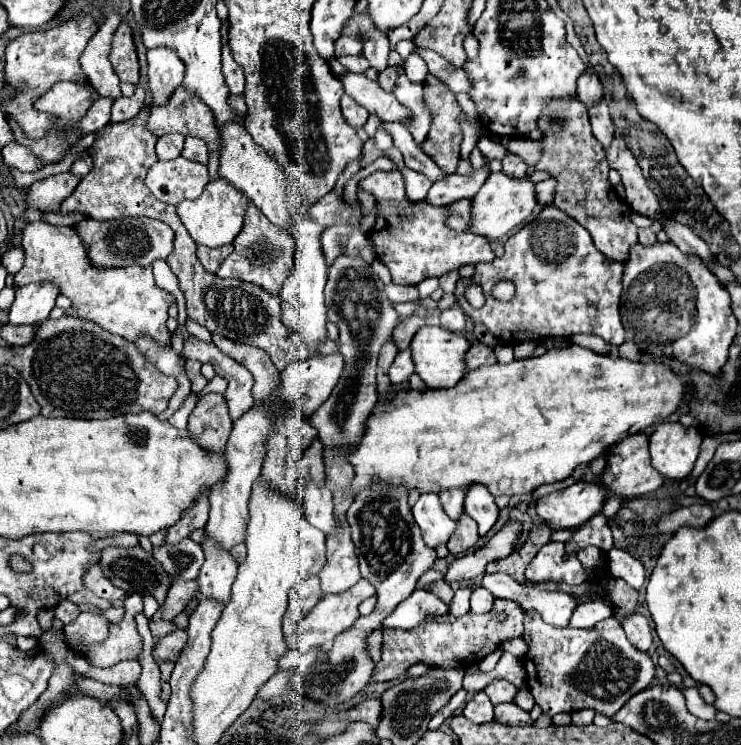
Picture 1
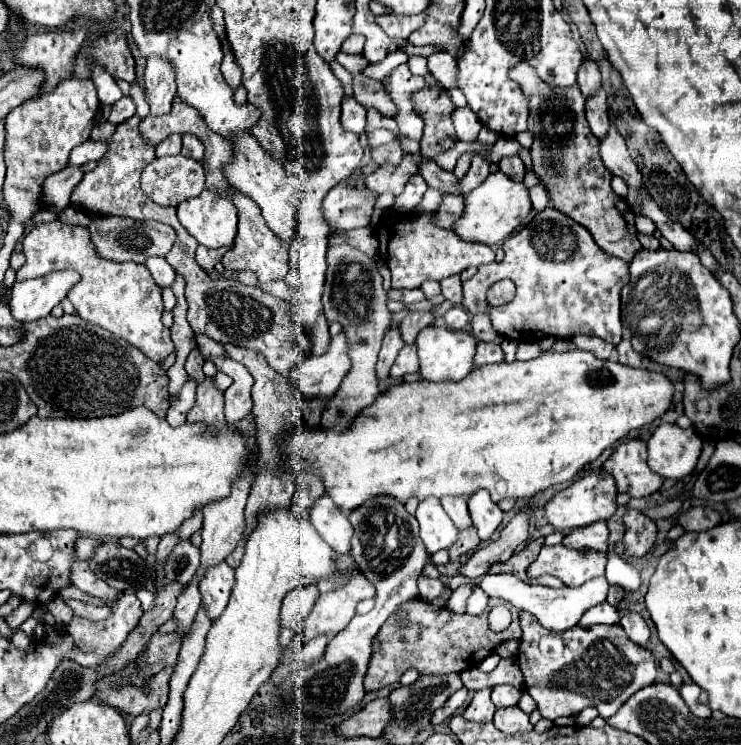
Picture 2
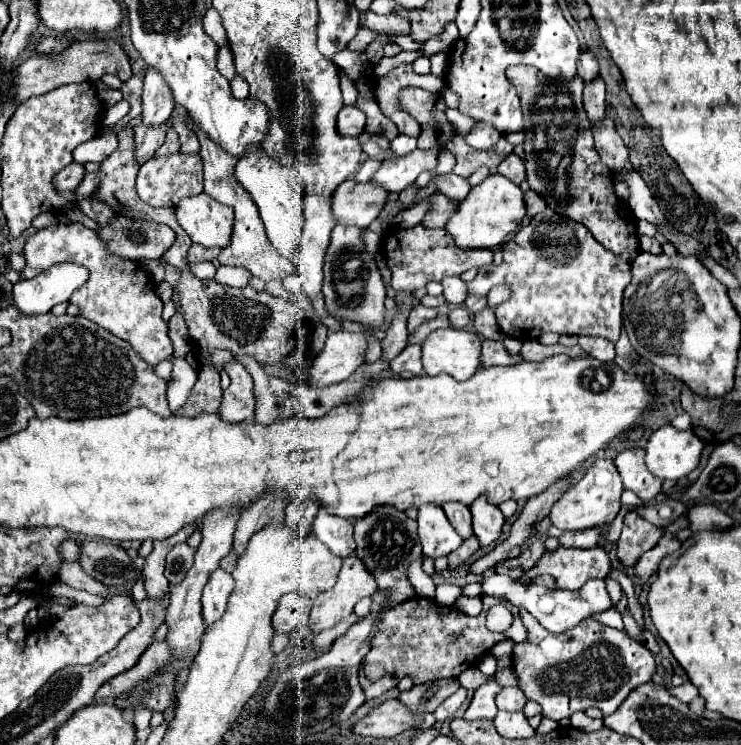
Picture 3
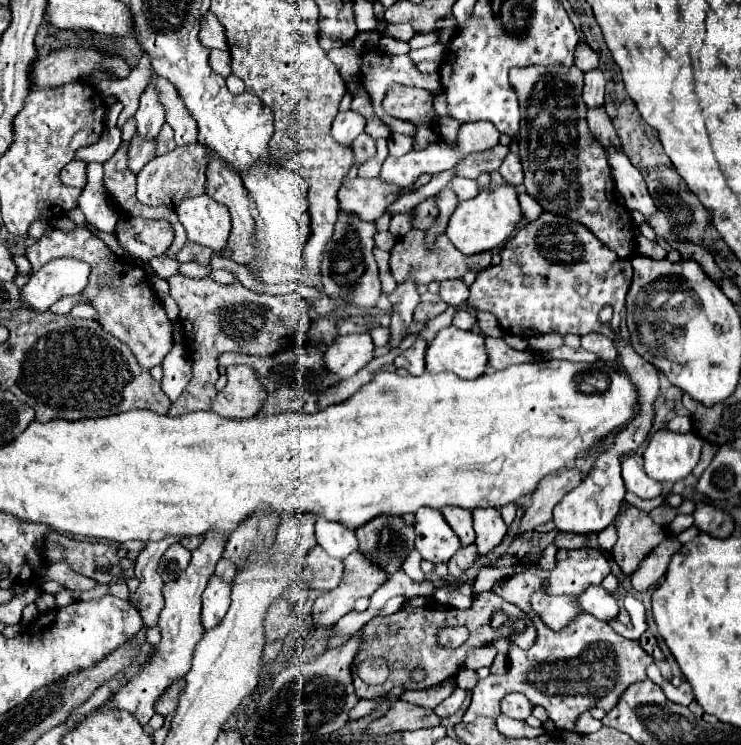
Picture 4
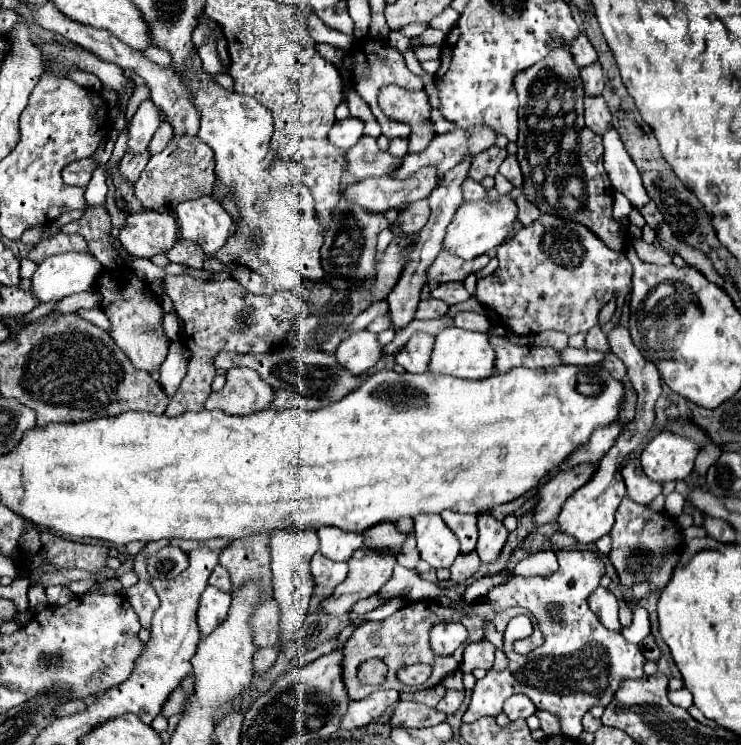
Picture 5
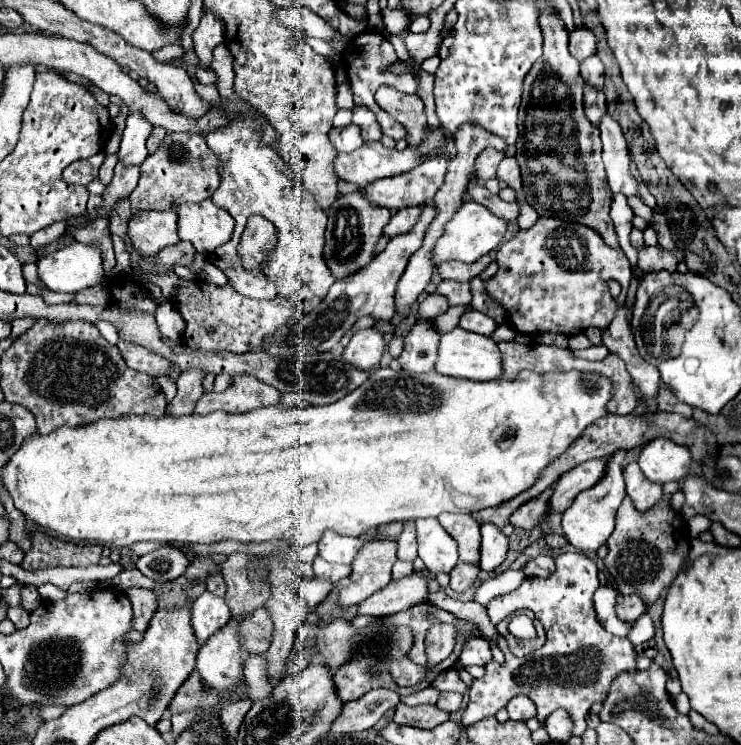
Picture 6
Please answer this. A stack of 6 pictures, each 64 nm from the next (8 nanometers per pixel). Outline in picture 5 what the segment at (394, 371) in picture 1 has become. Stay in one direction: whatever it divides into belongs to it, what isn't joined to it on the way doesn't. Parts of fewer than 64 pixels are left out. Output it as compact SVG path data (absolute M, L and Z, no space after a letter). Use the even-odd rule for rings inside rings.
M424 332L414 334L404 346L404 350L396 354L396 362L404 366L406 372L426 372L432 348L434 348L434 336Z

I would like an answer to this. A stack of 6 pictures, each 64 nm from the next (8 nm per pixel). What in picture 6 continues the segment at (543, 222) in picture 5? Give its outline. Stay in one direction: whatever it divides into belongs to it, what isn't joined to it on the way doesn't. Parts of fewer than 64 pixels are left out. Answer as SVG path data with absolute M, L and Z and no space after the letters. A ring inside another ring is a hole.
M538 218L538 222L530 230L520 230L512 240L502 244L496 262L498 272L486 282L486 290L504 306L510 324L524 334L560 332L566 336L574 336L592 326L606 330L620 304L624 304L626 290L632 278L632 266L620 248L610 248L600 238L600 234L588 226L564 222L560 218ZM610 278L618 280L622 286L618 298L612 298L608 292Z

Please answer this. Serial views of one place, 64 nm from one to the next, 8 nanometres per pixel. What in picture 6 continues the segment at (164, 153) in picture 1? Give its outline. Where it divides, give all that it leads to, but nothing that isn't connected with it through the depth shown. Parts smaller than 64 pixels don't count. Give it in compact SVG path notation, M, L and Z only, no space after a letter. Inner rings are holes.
M154 128L152 130L152 134L148 136L148 144L146 144L146 148L148 148L148 152L152 154L152 152L156 152L156 148L158 148L158 144L164 140L164 136L166 136L168 132L164 130L164 128Z

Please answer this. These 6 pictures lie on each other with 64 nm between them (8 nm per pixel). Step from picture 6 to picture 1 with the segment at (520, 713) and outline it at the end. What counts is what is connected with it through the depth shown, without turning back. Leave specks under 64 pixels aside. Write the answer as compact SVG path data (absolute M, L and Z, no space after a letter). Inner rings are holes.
M496 680L484 692L492 700L492 704L500 704L500 702L512 702L518 690L514 688L514 684L510 684L506 680Z

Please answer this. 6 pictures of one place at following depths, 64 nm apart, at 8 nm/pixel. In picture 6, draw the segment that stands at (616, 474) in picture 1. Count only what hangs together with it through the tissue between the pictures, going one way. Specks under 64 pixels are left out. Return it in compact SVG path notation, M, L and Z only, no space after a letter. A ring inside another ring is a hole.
M636 462L624 468L624 482L626 482L626 494L632 498L634 508L638 508L640 512L650 510L654 504L662 500L662 486L648 482L648 478L640 472Z

